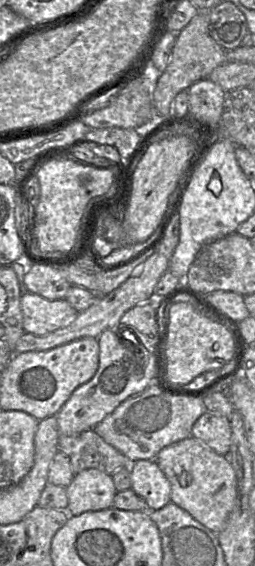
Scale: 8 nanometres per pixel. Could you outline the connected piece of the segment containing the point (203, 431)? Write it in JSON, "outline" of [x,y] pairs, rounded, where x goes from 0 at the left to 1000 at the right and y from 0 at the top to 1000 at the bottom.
{"outline":[[[804,728],[761,747],[749,769],[859,804],[894,806],[906,788],[906,749],[890,737]]]}

